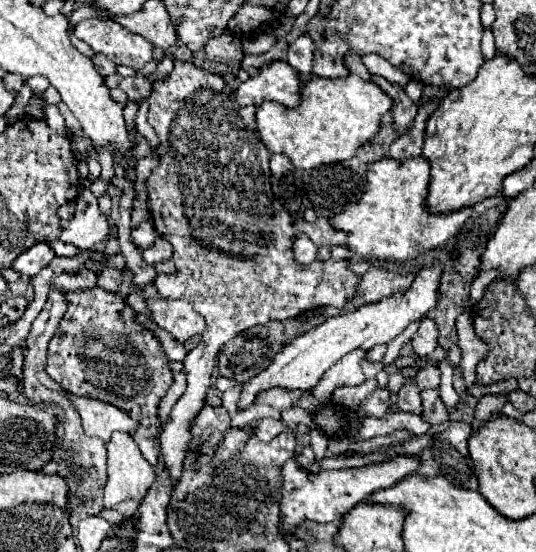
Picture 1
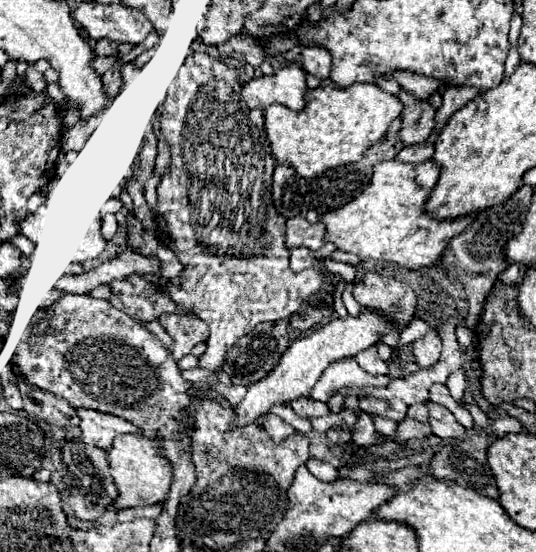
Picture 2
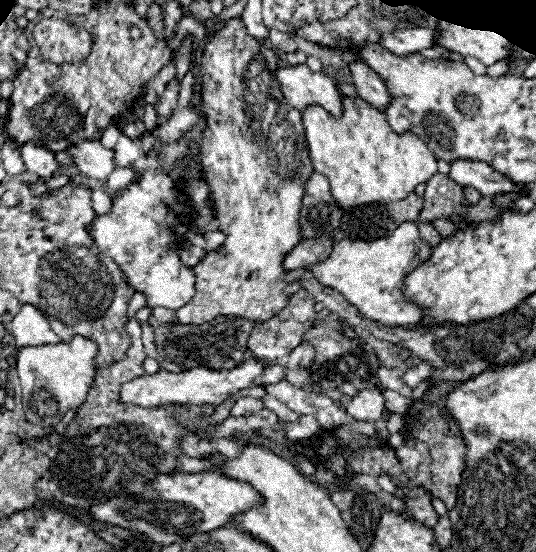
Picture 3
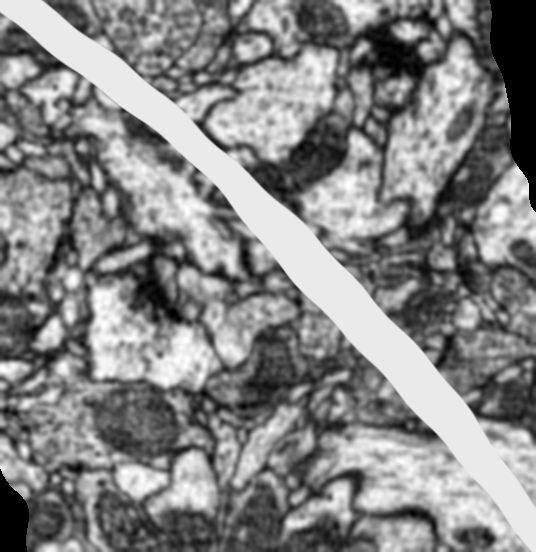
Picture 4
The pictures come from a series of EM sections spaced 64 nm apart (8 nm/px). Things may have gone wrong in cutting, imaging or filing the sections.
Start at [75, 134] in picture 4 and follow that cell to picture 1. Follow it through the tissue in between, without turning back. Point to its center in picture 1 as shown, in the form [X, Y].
[104, 66]

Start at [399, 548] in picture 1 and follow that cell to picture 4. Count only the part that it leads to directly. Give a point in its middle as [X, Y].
[377, 543]

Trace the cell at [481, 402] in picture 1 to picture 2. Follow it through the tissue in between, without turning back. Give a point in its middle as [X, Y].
[508, 424]

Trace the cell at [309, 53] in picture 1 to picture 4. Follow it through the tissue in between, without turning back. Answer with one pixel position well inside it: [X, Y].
[253, 49]

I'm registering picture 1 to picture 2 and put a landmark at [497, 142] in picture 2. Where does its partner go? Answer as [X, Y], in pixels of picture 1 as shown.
[476, 146]

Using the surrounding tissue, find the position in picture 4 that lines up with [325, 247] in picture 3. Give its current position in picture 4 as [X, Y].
[295, 202]

